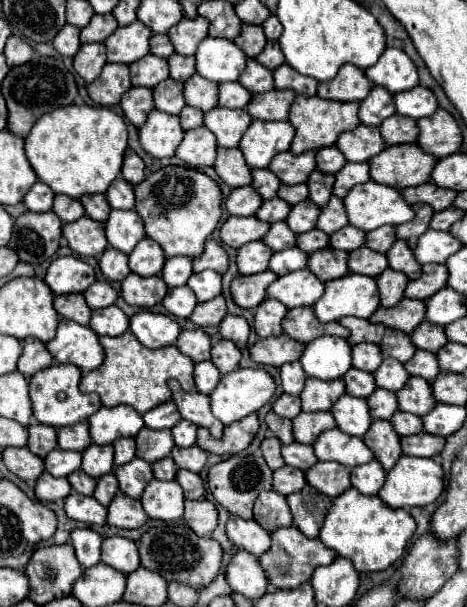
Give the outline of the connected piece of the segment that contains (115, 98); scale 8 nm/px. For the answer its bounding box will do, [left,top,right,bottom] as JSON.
[88,64,132,106]

